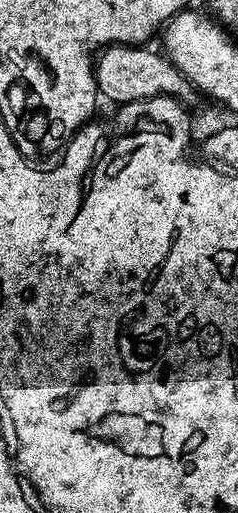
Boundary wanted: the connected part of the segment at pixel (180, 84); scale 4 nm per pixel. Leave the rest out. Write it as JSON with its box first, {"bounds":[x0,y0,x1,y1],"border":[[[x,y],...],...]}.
{"bounds":[95,46,195,104],"border":[[[107,46],[96,55],[95,73],[97,76],[97,93],[102,99],[110,98],[116,104],[142,102],[162,94],[176,98],[182,104],[189,104],[195,95],[195,87],[188,78],[175,68],[175,64],[164,53],[156,54],[139,46]]]}

